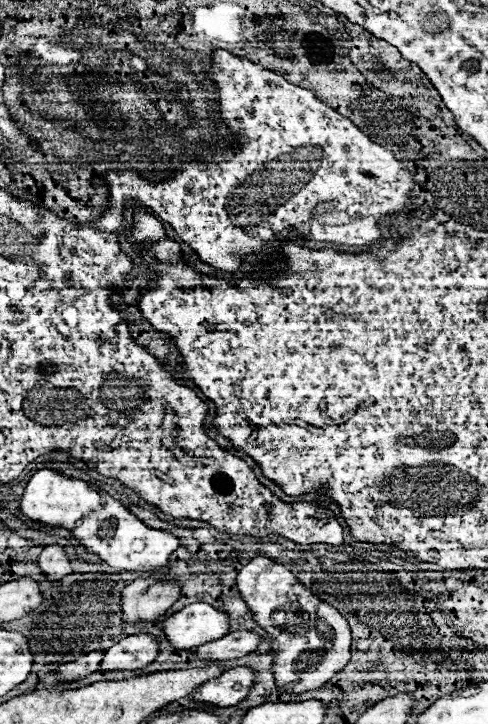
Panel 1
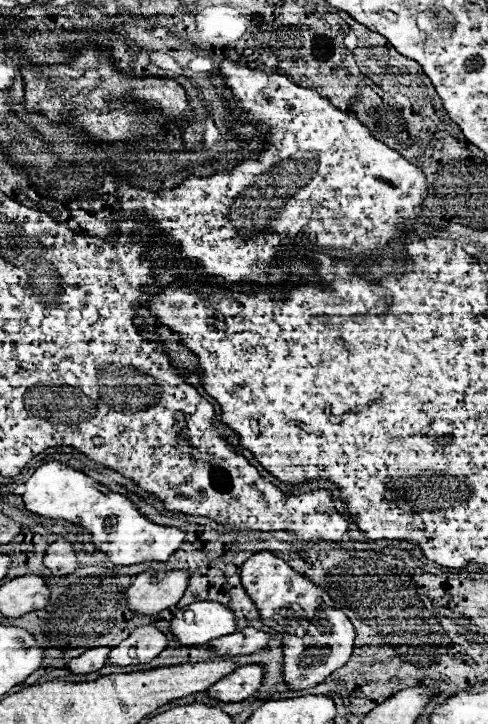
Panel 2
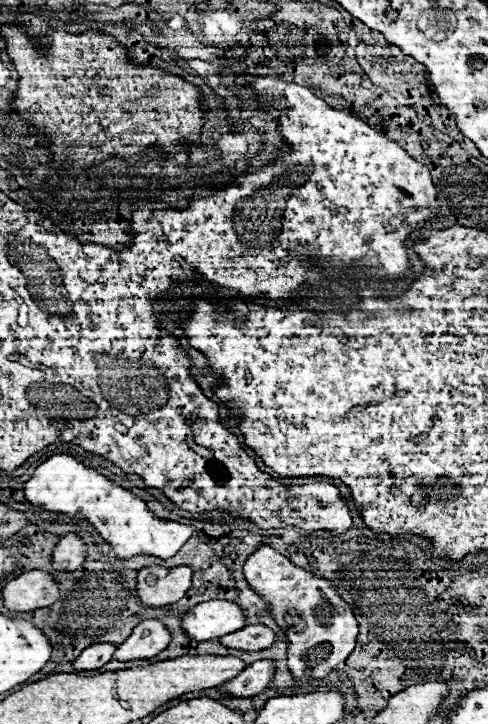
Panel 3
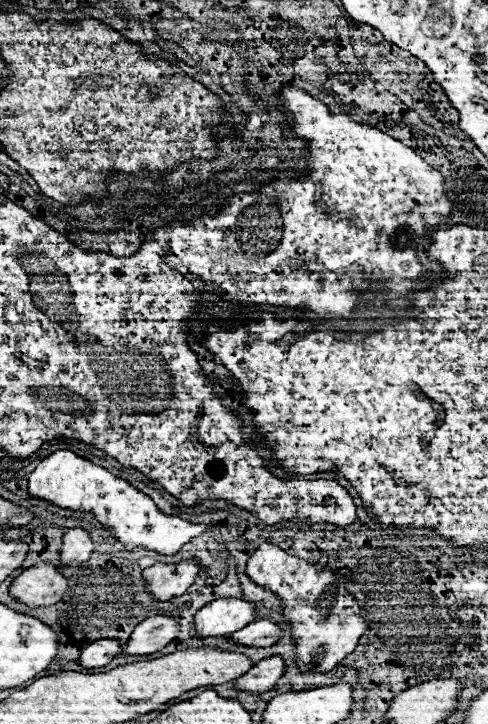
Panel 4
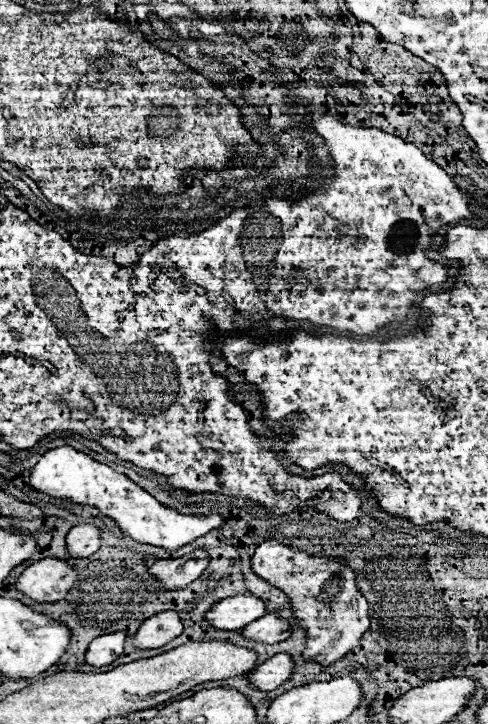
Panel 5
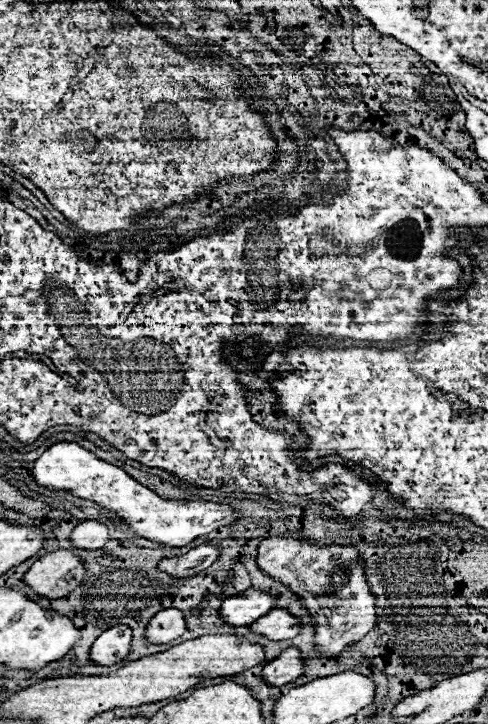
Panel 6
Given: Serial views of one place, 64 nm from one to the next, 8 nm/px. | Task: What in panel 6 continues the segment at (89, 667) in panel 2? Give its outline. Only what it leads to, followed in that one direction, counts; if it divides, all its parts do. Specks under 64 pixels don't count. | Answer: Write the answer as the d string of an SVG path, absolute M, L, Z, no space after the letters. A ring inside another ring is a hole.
M124 624L112 626L96 638L90 650L90 658L100 666L118 664L130 654L132 648L130 644L132 644L132 628Z

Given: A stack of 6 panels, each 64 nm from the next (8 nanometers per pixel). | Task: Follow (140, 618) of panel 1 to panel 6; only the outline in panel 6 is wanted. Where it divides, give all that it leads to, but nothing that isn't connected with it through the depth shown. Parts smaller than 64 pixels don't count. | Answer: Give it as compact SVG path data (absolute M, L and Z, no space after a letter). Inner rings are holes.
M212 542L200 544L196 548L192 548L190 552L182 554L182 556L174 556L174 558L164 558L158 568L170 576L176 578L188 578L188 576L196 576L198 572L206 570L208 566L212 566L220 556L220 548Z

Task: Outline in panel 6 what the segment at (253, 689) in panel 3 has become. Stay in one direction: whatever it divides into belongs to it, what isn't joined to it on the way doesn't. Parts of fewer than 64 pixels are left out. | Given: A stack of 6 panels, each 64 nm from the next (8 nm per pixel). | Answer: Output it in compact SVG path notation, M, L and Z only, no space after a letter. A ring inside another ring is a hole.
M288 648L276 660L272 660L264 666L262 678L270 686L280 686L280 684L288 684L288 680L296 680L298 676L302 676L304 668L306 668L306 664L304 664L304 658L300 656L300 650Z

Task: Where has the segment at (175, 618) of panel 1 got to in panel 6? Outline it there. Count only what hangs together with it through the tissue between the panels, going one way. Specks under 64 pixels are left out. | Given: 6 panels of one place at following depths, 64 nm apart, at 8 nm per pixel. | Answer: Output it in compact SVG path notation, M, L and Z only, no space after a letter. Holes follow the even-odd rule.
M248 588L238 596L230 596L228 600L224 600L220 608L220 616L232 626L250 626L260 616L276 608L276 600L278 596L268 594L268 590Z

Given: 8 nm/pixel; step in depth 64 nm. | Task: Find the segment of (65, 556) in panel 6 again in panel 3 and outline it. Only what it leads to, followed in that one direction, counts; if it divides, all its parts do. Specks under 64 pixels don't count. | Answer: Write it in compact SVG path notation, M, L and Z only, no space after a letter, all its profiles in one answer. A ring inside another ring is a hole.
M28 570L10 580L2 592L4 606L14 612L38 610L60 598L60 584L46 570Z

